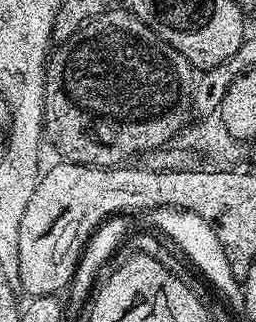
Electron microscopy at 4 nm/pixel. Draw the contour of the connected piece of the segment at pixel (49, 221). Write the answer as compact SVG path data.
M51 163L51 168L41 173L38 178L38 185L36 190L32 190L32 199L28 202L28 206L24 209L24 218L20 218L20 242L18 243L18 275L16 277L17 283L22 283L22 288L27 292L27 297L33 298L35 296L53 296L61 293L63 290L71 287L71 280L74 277L74 272L78 268L79 260L82 257L82 252L86 248L86 244L90 240L90 236L107 219L115 214L128 214L131 212L137 212L140 208L157 208L157 210L163 210L166 208L181 208L184 211L191 211L192 214L198 214L200 218L204 218L210 224L214 220L215 207L210 208L210 204L214 204L214 200L210 200L210 184L218 184L218 188L222 188L222 177L215 175L151 175L150 173L144 172L105 172L99 170L94 172L93 166L84 166L80 164L72 163Z

